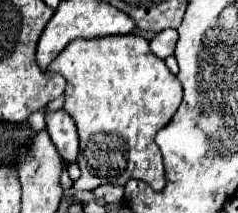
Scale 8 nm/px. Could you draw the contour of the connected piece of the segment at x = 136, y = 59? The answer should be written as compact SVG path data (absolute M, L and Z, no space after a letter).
M128 33L110 35L100 39L74 39L50 65L48 75L62 75L66 79L66 99L64 111L74 119L80 135L80 155L78 167L82 171L80 179L74 183L76 189L94 189L100 185L124 185L128 179L140 179L148 183L154 191L164 187L164 165L154 137L182 101L180 81L166 69L164 61L148 49L148 39Z

